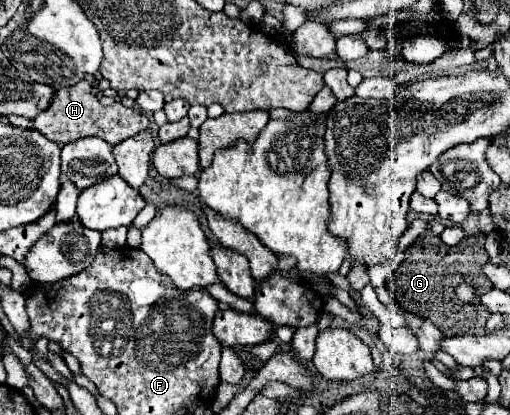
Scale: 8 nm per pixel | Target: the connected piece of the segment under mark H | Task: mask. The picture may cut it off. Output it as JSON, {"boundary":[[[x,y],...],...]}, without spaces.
{"boundary":[[[82,80],[70,88],[60,88],[52,96],[50,106],[34,118],[34,130],[38,130],[42,136],[46,136],[48,140],[52,140],[60,146],[66,142],[84,138],[84,136],[98,136],[98,138],[106,140],[108,144],[116,146],[122,140],[138,134],[138,130],[148,128],[148,118],[144,116],[144,112],[140,112],[136,108],[126,108],[122,102],[102,106],[90,90],[92,90],[92,86],[86,80]]]}

